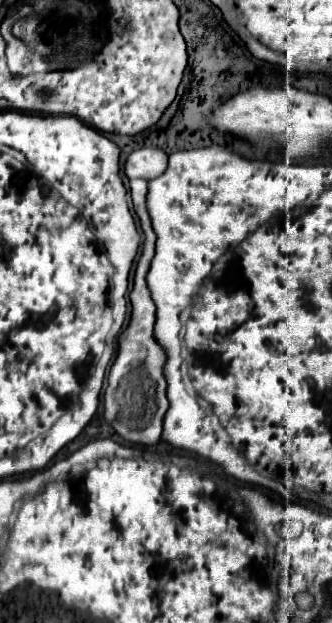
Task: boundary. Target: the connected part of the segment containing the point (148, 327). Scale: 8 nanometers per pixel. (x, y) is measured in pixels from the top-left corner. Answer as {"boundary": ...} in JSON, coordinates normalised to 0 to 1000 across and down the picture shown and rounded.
{"boundary":[[[407,286],[395,289],[395,321],[401,321],[401,331],[407,331],[407,340],[425,353],[425,369],[437,376],[437,388],[431,388],[431,401],[425,401],[425,414],[413,421],[413,430],[407,430],[407,459],[395,465],[395,517],[383,523],[383,530],[364,536],[358,543],[358,568],[328,594],[328,620],[316,626],[316,671],[322,677],[352,690],[352,697],[389,709],[413,709],[413,713],[473,713],[479,703],[485,703],[485,693],[491,693],[491,671],[497,671],[497,661],[509,655],[509,642],[503,642],[503,610],[497,610],[497,584],[503,584],[503,565],[491,562],[491,555],[473,549],[467,543],[467,485],[455,478],[455,465],[443,459],[443,437],[449,437],[449,424],[467,411],[467,372],[455,366],[455,350],[449,350],[449,340],[443,340],[443,289],[431,286]]]}

